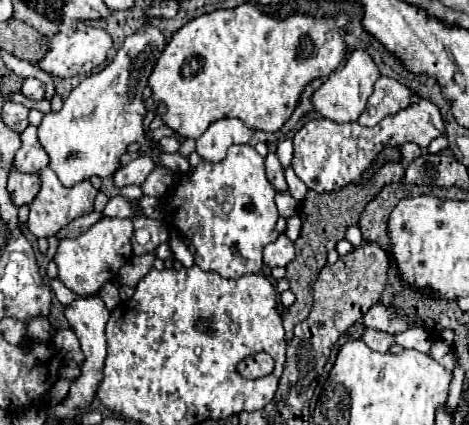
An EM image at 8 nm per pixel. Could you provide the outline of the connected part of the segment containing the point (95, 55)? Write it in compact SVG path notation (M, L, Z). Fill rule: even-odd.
M79 27L77 31L59 31L53 37L47 39L47 51L41 61L33 63L33 67L39 67L41 71L49 73L51 77L73 77L73 75L87 75L95 67L99 67L111 49L111 37L103 29L95 27Z

